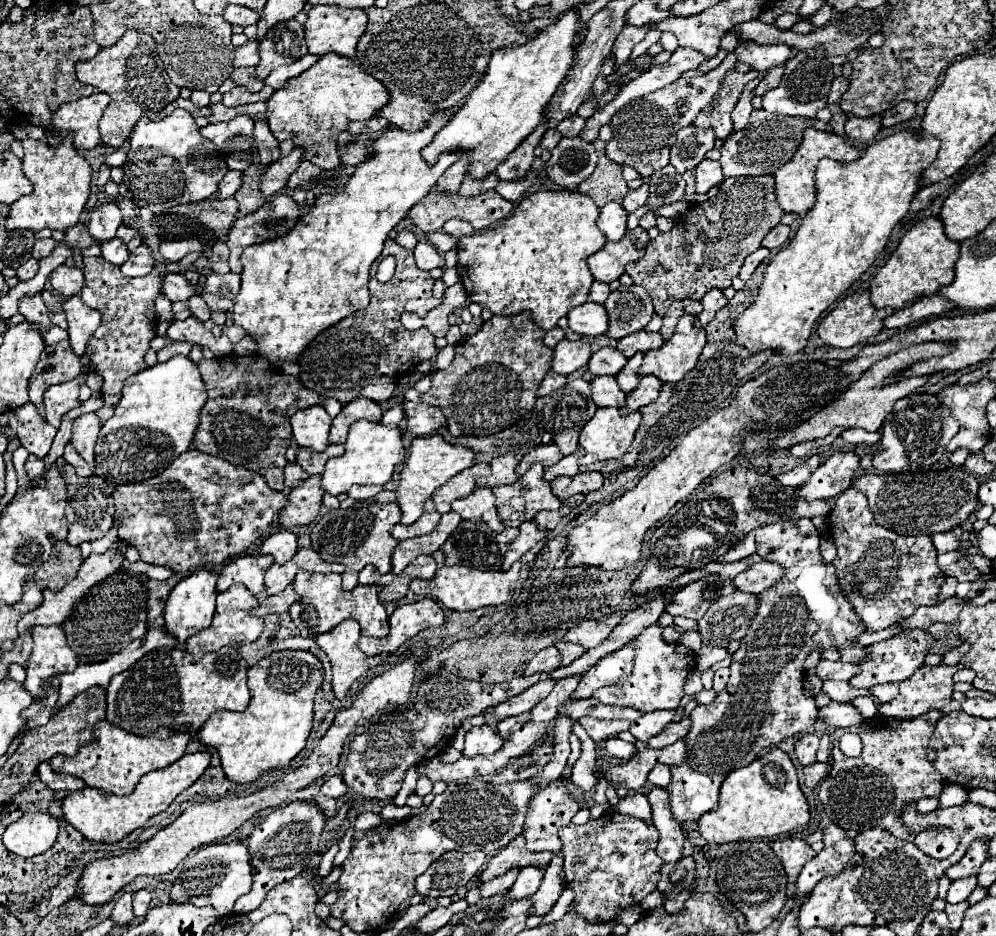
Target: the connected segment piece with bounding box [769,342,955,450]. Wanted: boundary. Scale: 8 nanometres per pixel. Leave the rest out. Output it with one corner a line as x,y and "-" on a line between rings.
925,342
925,344
915,344
903,352
891,354
881,362
875,362
857,382
853,382
835,402
827,404
823,410
819,410
815,416
811,416
809,420
805,420
803,424
799,424
797,428
789,430
785,436
775,438
769,442
769,448
773,450
785,450
791,448
795,444
801,442
809,442
809,440
817,440
817,438
825,438
833,428
841,426
841,428
863,428
867,432
877,432
885,420
885,416
891,412
893,404
903,398
913,394
919,386
923,386
929,376
919,376
919,378
899,378
893,382
887,382
887,378
901,374
901,370
907,370
907,366
919,362
919,360
927,360
931,356
943,356
949,354
951,350
955,350
955,342

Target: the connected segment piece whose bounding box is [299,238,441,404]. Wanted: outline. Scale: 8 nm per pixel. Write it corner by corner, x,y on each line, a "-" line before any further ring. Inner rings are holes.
387,238
381,256
371,266
371,304
365,310
359,310
357,314
333,324
309,344
299,358
299,380
325,398
337,398
341,404
349,404
361,396
375,402
389,400
397,386
397,378
405,376
409,368
423,360
431,360
437,354
435,336
427,328
409,332
399,322
403,312
415,312
417,316
425,318
429,310
441,304
441,300
433,298
431,294
433,282
435,280
429,276
429,272
415,266
411,250
405,250
395,240
-
389,254
397,258
397,270
389,282
381,284
375,278
375,270
380,260

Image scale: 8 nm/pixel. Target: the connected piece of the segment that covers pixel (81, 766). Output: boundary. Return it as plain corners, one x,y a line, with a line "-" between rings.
107,720
97,722
95,726
95,742
89,746
79,748
79,752
75,756
55,756
49,760
51,768
55,772
63,772
63,774
71,774
81,778
87,786
91,788
101,788
105,792
117,794
117,796
125,796
131,794
135,784
139,782
139,778
151,770
161,770
167,768
169,764
177,762
183,754
185,748
191,740
189,734
179,732
173,734
171,738
165,740
157,740
157,738
141,738
135,734
129,734
113,724
109,724

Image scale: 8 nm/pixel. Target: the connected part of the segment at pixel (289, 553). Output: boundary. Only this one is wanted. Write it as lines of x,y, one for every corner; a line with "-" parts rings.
287,530
275,532
263,542
261,554
271,554
277,564
285,564
297,554
297,536

